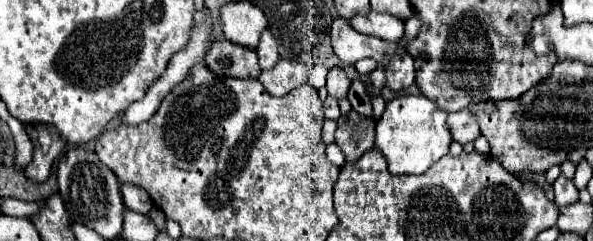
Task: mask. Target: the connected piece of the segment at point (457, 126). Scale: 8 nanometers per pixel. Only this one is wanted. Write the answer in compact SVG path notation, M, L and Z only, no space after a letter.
M467 109L451 113L449 115L449 125L451 125L451 131L453 131L453 141L457 141L461 145L465 145L469 141L475 141L481 135L479 121L473 115L469 115Z

